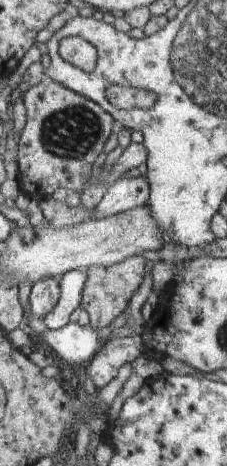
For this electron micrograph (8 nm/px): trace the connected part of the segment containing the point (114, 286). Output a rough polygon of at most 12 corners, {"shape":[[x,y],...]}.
{"shape":[[148,261],[87,270],[81,307],[95,329],[127,311]]}

